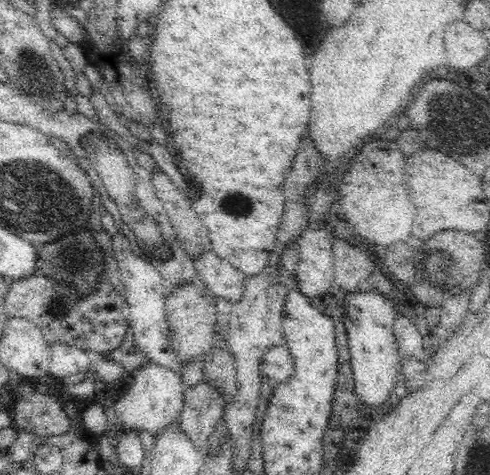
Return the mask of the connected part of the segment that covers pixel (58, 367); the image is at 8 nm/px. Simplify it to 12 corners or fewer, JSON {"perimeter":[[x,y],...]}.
{"perimeter":[[55,343],[50,377],[60,379],[91,368],[86,351]]}

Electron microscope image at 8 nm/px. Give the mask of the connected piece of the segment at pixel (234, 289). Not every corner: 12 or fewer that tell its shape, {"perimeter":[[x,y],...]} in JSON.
{"perimeter":[[214,252],[193,260],[197,282],[234,304],[246,276]]}

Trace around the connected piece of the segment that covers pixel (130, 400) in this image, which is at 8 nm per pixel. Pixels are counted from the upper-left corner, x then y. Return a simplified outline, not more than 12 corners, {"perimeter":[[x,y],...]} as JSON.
{"perimeter":[[152,361],[112,405],[124,431],[178,425],[186,388]]}

